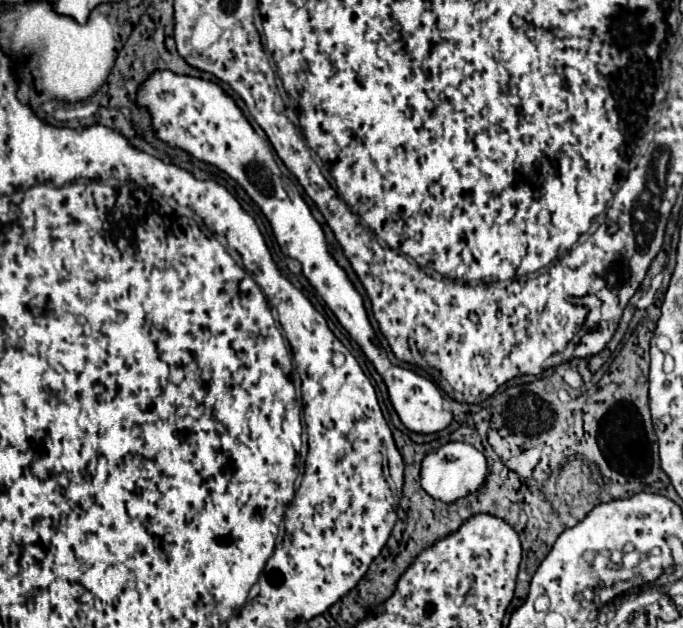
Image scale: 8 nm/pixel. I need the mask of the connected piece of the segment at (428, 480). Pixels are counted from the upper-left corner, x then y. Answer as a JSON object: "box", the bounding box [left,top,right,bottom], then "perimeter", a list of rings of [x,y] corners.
{"box":[420,442,488,502],"perimeter":[[[450,442],[446,446],[442,446],[436,452],[430,452],[424,462],[422,462],[422,472],[420,472],[420,482],[422,488],[436,500],[442,502],[456,502],[472,492],[476,492],[476,488],[482,488],[488,480],[488,462],[486,456],[476,450],[474,446],[466,444],[466,442]]]}

